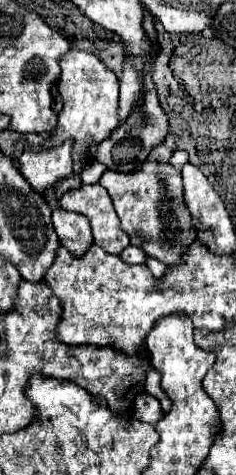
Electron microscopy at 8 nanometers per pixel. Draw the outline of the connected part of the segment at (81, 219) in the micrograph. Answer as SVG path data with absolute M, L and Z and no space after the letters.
M54 208L52 222L60 238L60 244L68 248L70 254L82 256L92 244L92 232L90 232L90 224L86 216L76 212L66 212L62 208Z

